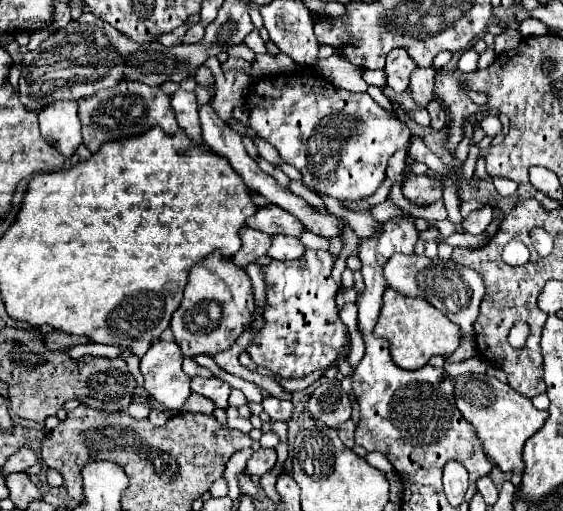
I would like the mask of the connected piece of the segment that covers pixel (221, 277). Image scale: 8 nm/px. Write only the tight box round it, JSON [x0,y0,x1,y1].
[170,251,254,357]

